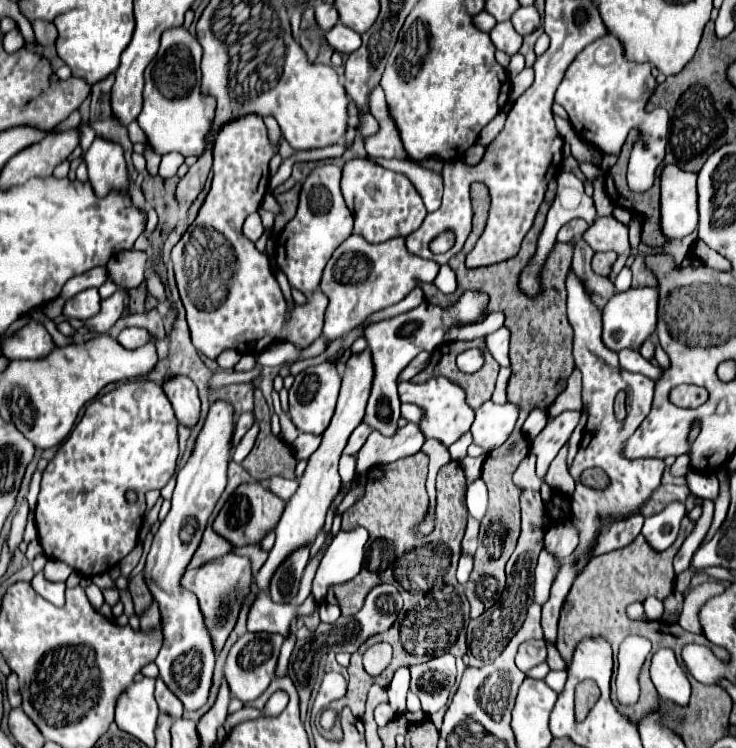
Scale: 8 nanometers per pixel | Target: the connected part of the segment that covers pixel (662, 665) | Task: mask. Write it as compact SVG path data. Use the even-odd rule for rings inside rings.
M658 650L650 662L650 678L664 700L686 706L690 698L690 682L680 668L672 650Z

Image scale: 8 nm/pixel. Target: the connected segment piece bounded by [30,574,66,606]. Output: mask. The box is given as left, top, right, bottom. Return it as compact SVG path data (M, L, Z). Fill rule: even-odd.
M36 574L30 584L48 602L52 602L56 606L62 606L64 604L64 590L66 590L64 582L48 582L42 574Z

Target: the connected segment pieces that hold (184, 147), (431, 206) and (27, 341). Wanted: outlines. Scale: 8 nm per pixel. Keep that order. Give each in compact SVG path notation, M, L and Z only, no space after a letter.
M170 28L162 34L160 50L146 68L144 108L138 116L138 124L146 134L146 142L160 156L168 152L202 156L208 146L208 136L216 116L216 98L200 92L200 56L202 48L188 30Z
M376 158L378 164L382 164L388 170L394 172L402 172L410 178L410 182L416 186L416 190L420 192L424 206L428 212L438 210L440 200L442 200L442 174L428 170L420 164L416 164L414 160L384 160L384 158Z
M30 322L12 338L2 342L2 354L10 360L40 360L56 348L48 330L38 322Z

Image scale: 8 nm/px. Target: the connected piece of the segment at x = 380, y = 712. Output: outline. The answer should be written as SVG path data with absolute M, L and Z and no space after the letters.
M380 704L380 706L376 708L374 716L376 716L376 722L378 722L378 726L386 726L386 724L388 724L388 722L394 718L394 712L392 712L390 704Z

